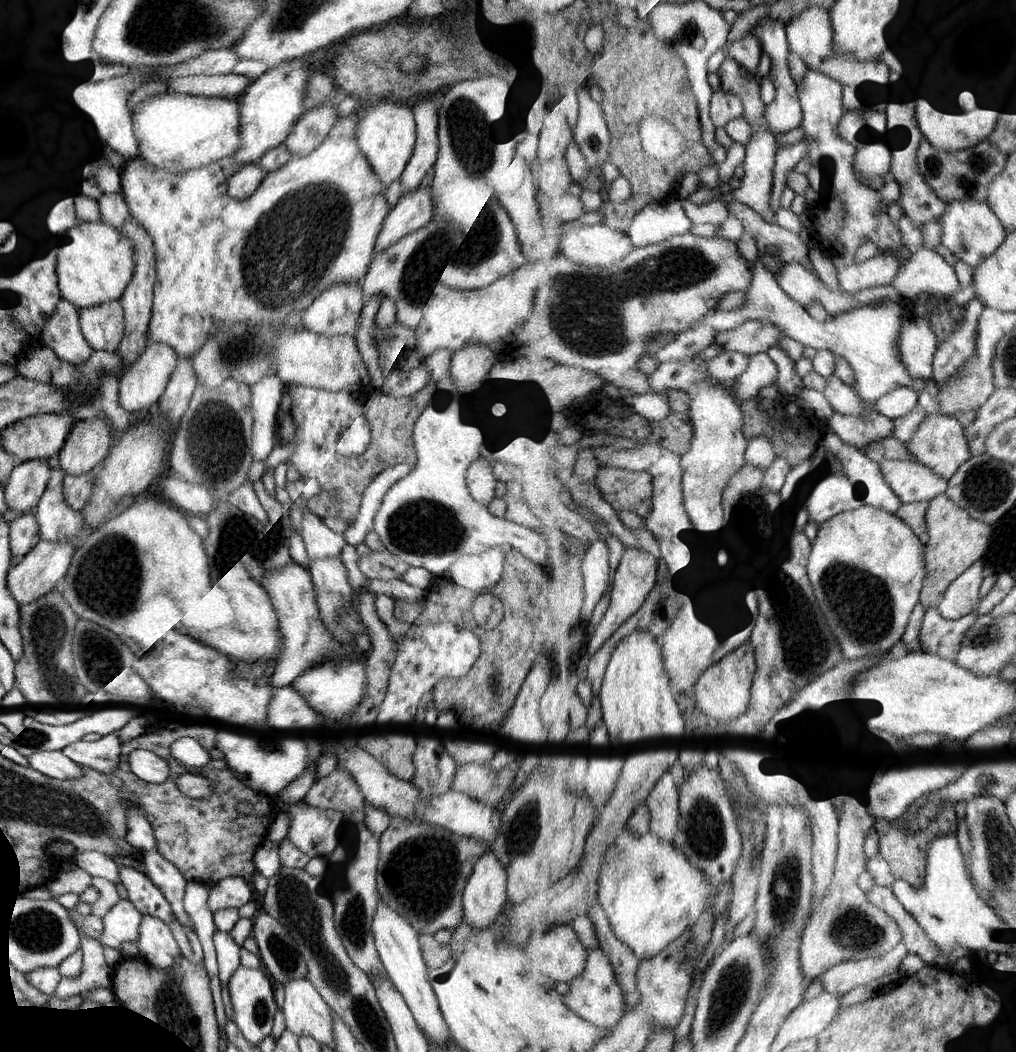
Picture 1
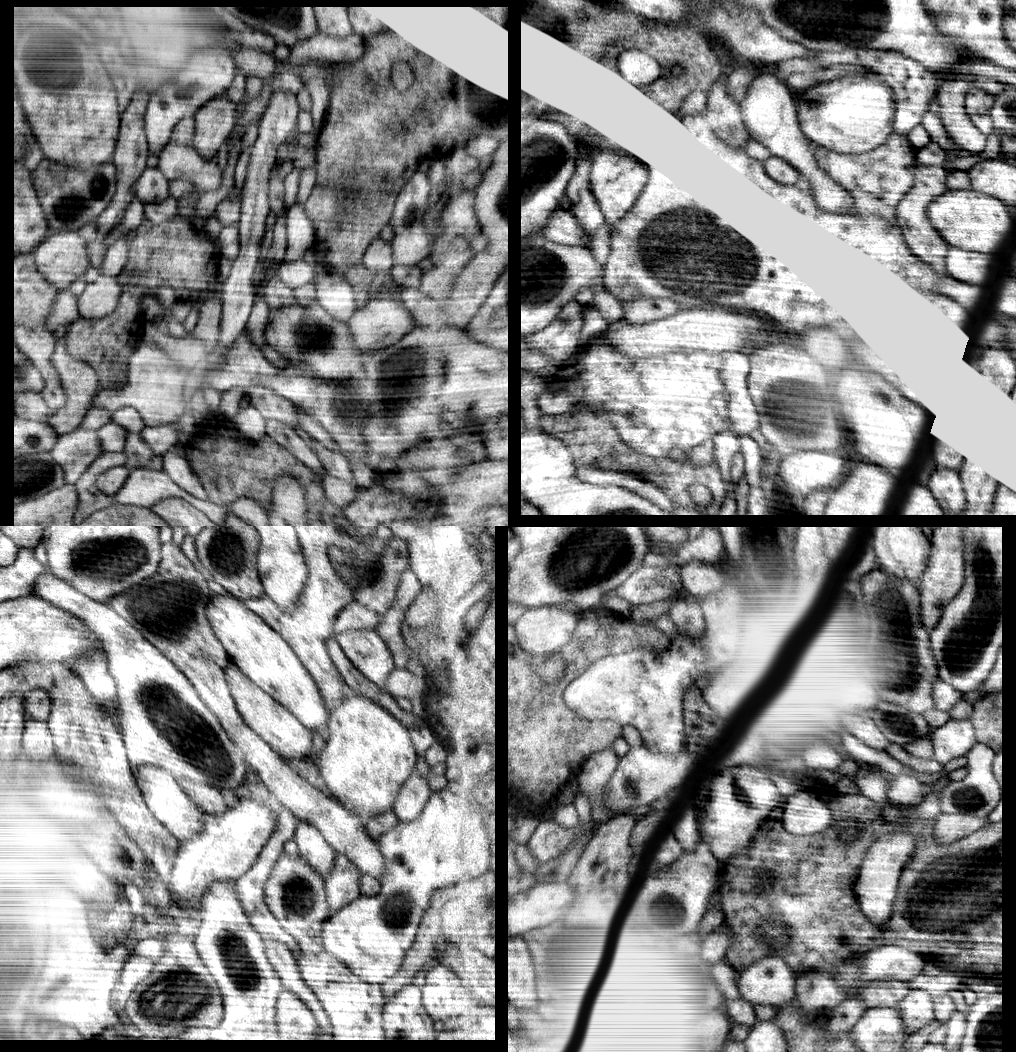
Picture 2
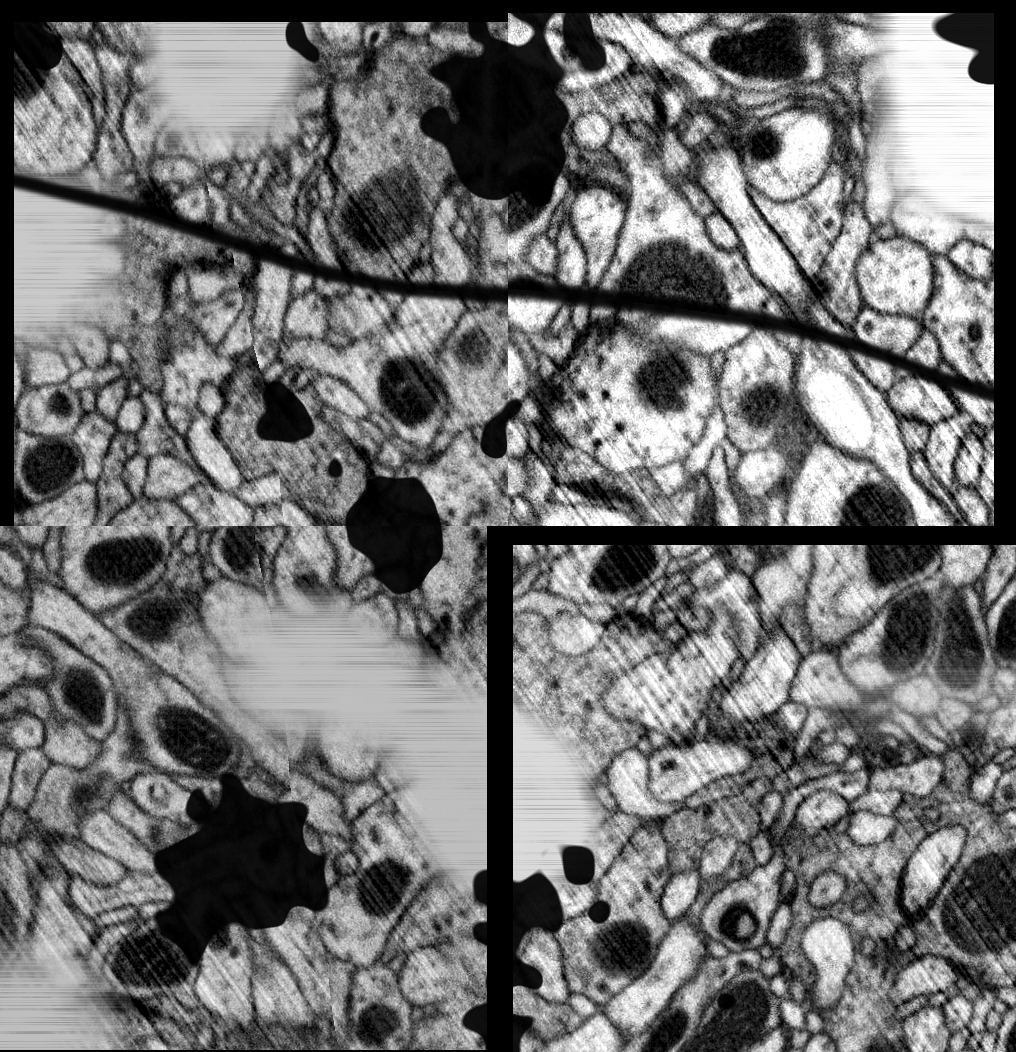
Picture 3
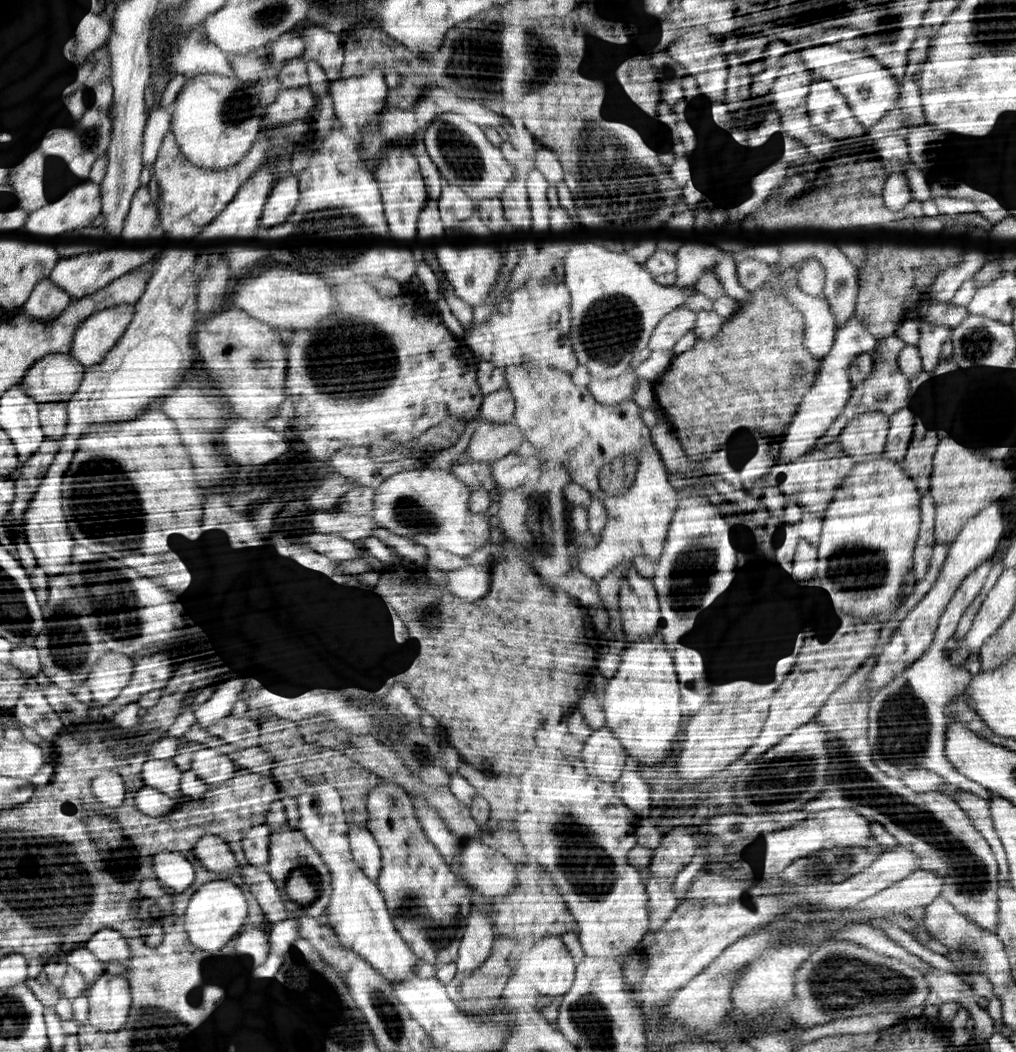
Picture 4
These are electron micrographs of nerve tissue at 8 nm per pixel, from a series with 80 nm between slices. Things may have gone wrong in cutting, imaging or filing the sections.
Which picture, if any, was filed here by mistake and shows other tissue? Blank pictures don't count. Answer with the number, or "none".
none

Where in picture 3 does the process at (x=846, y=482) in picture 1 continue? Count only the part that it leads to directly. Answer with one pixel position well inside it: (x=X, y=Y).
(x=218, y=515)

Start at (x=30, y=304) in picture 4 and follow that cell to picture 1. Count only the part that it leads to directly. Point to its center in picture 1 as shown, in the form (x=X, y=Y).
(x=63, y=333)

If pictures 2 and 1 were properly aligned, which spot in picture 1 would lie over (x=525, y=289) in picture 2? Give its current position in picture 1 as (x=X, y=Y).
(x=433, y=275)

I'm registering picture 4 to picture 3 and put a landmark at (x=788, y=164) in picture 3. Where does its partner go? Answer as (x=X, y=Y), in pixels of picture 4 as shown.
(x=217, y=137)

